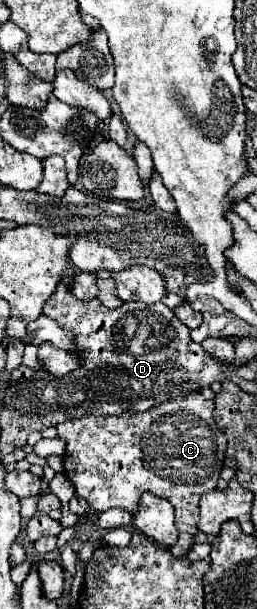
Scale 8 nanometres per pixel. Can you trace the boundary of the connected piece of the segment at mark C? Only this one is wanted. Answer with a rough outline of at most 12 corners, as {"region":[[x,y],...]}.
{"region":[[199,392],[57,426],[95,512],[175,508],[185,556],[225,434]]}

